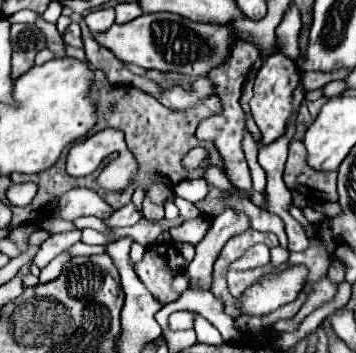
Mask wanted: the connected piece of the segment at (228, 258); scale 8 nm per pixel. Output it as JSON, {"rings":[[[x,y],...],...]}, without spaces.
{"rings":[[[247,229],[245,233],[241,235],[235,235],[231,237],[223,251],[219,253],[217,261],[215,261],[215,269],[213,269],[213,281],[215,281],[215,295],[225,303],[225,311],[231,315],[231,317],[239,317],[241,315],[241,309],[237,307],[237,301],[227,293],[227,281],[225,281],[225,275],[227,275],[227,267],[237,261],[239,257],[245,255],[245,251],[251,247],[251,245],[257,245],[257,243],[265,243],[267,247],[277,247],[277,237],[273,233],[259,233],[255,229]]]}

